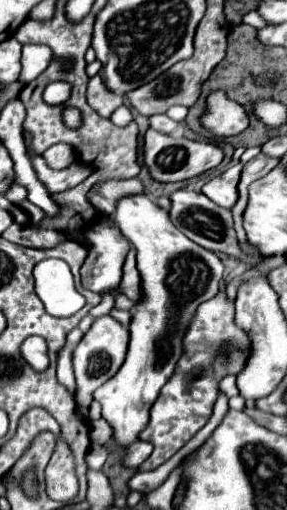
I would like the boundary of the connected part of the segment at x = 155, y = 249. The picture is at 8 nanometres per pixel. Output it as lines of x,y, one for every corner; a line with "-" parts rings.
145,194
121,198
111,218
137,250
141,300
135,304
129,326
131,340
127,358
119,372
95,390
93,398
101,402
103,418
111,424
115,442
127,446
129,442
135,442
139,432
147,426
149,408
181,358
183,336
187,334
197,306
217,294
219,280
223,276
223,262
215,252
187,240
171,224
167,210
161,210

